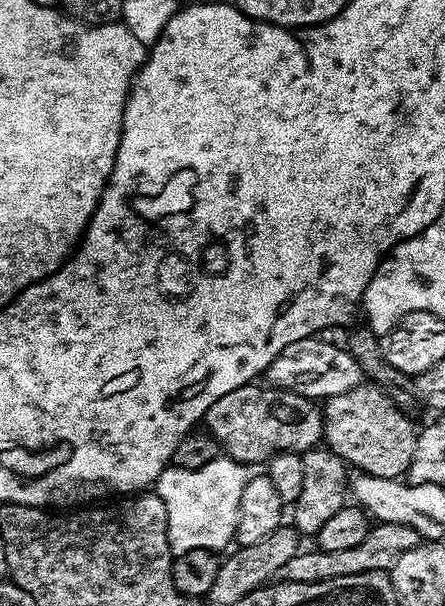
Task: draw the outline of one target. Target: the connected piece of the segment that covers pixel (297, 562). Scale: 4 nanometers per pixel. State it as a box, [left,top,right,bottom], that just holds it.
[276,522,421,583]

